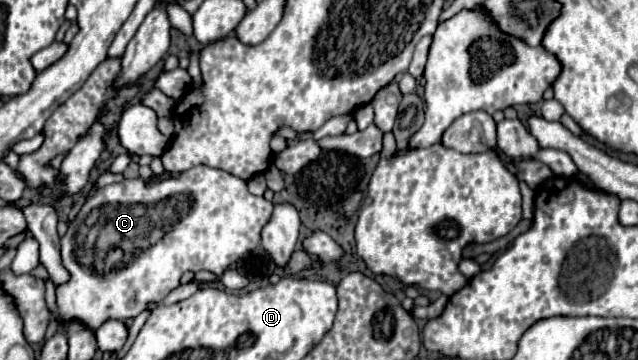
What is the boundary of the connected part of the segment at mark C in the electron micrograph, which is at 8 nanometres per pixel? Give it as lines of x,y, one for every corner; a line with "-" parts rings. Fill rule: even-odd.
197,165
179,177
167,177
157,181
143,181
141,177
121,183
111,183
85,201
75,221
69,223
65,237
61,239
63,265
71,273
71,279
57,287
57,321
63,325
69,319
83,321
89,329
97,329
107,319
133,319
149,303
161,301
173,289
179,287
179,279
185,271
207,269
215,275
235,265
247,254
253,253
261,241
261,229
271,217
273,203
265,197
251,195
247,183
223,169

